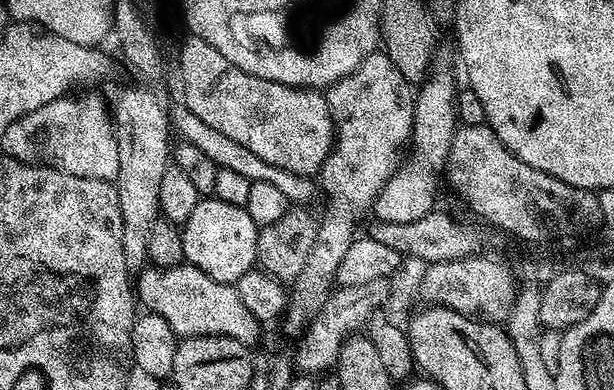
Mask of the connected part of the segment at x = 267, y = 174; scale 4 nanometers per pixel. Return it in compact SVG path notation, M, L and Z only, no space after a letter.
M183 103L173 104L170 109L170 121L174 126L175 132L180 133L185 142L192 149L202 151L202 155L206 155L206 159L214 159L214 163L220 169L226 171L235 171L238 175L246 175L246 179L251 181L261 181L262 183L274 183L274 187L278 187L278 191L282 191L282 195L286 195L289 203L296 207L311 206L311 201L318 195L318 185L311 176L303 177L292 171L282 171L282 167L274 167L270 163L266 163L262 159L258 159L258 155L254 155L254 151L242 147L242 143L238 143L235 139L230 139L230 135L222 135L222 131L214 131L214 127L210 127L210 123L202 123L202 119L198 119L198 115L191 113L187 105Z

